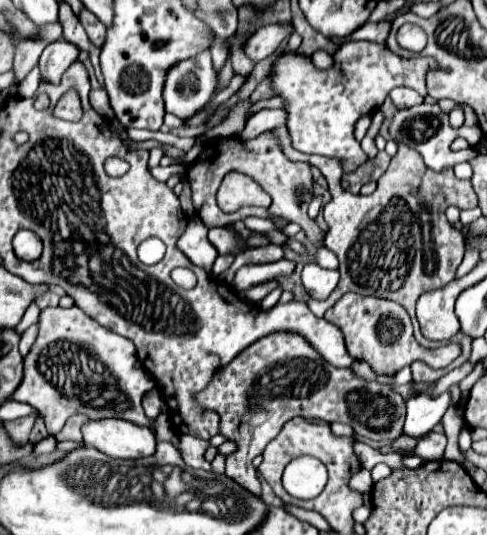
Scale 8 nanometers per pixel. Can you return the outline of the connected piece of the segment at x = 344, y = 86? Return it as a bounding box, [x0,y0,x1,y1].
[274,41,436,171]

